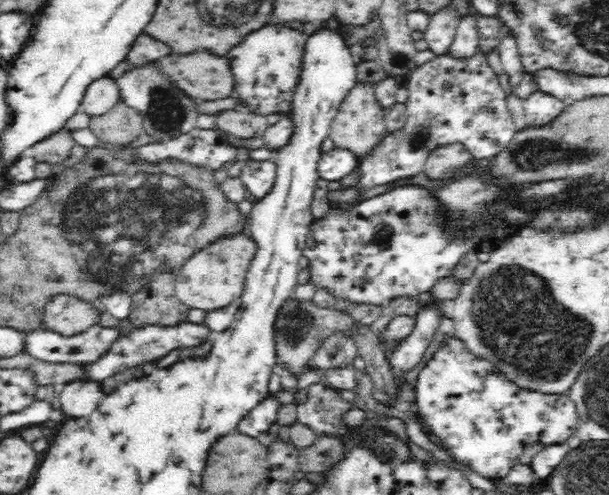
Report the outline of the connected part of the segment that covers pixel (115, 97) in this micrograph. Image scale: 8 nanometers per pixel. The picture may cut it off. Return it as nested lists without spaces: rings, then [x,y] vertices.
[[[108,76],[87,85],[80,104],[80,111],[93,117],[107,113],[121,102],[117,82]]]

